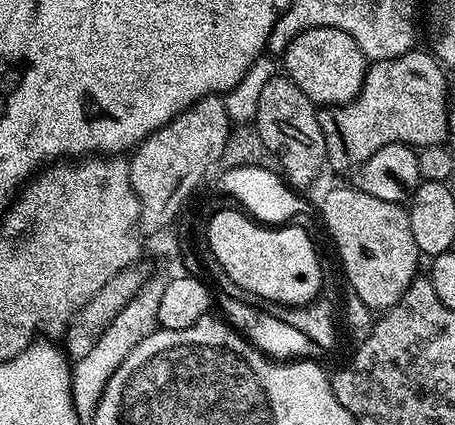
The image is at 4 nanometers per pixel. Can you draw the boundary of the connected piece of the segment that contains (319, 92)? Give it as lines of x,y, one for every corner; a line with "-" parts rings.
312,28
303,30
287,46
283,54
284,75
307,94
307,98
312,100
317,106
336,106
348,104
359,94
359,90
365,81
367,71
367,61
363,50
351,38
351,34
343,34
343,30
334,28

